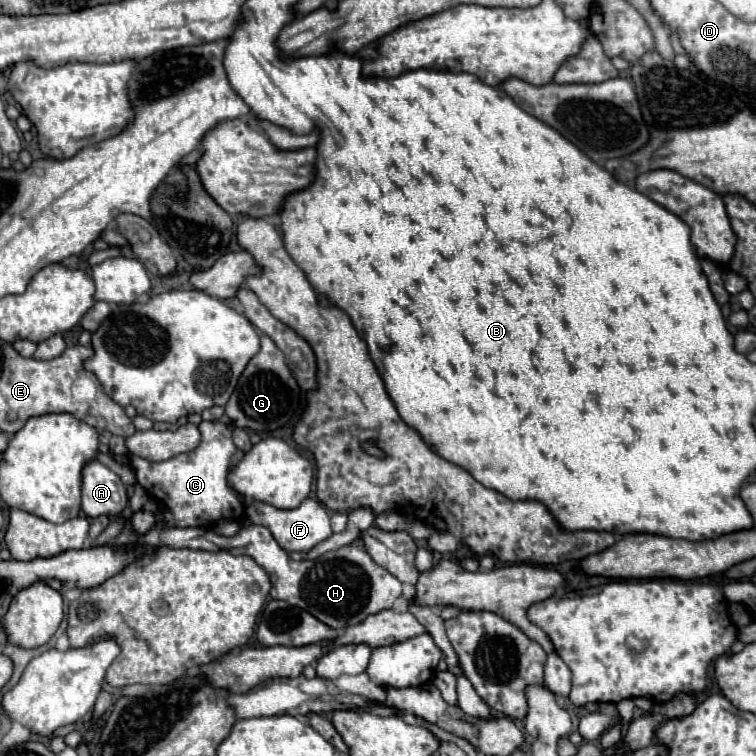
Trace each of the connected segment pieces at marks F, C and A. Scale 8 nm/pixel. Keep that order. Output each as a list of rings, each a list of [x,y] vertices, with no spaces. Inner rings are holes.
[[[305,499],[297,509],[275,509],[267,503],[253,503],[247,507],[247,521],[255,523],[255,525],[265,525],[275,541],[285,549],[285,551],[311,551],[317,543],[325,541],[327,537],[331,537],[331,525],[329,525],[329,515],[325,511],[325,507],[319,501],[313,499]]]
[[[201,421],[199,423],[199,433],[201,433],[201,443],[197,449],[189,453],[179,453],[177,457],[171,457],[161,463],[153,463],[141,457],[133,457],[131,465],[135,467],[137,481],[143,487],[155,487],[157,483],[163,485],[159,489],[145,489],[149,495],[163,505],[161,521],[165,525],[173,527],[209,527],[219,519],[243,519],[245,507],[233,493],[233,489],[227,483],[227,469],[231,463],[233,453],[237,447],[233,445],[231,433],[233,433],[233,423],[229,421]],[[149,467],[159,467],[159,477],[149,475]]]
[[[89,461],[81,471],[81,509],[87,517],[119,515],[127,505],[127,491],[119,475],[99,461]]]

